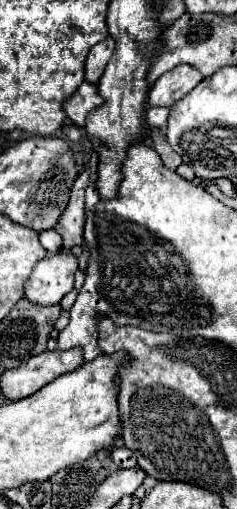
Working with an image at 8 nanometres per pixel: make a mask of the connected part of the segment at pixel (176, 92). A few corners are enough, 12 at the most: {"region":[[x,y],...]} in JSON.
{"region":[[177,66],[157,78],[151,106],[173,108],[203,80],[193,66]]}

